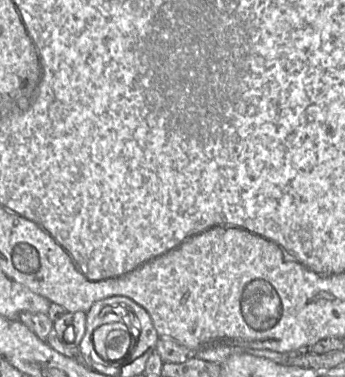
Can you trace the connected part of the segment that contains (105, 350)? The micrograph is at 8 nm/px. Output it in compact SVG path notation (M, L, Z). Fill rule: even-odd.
M123 321L107 322L93 331L93 345L105 361L123 359L129 351L131 332Z

